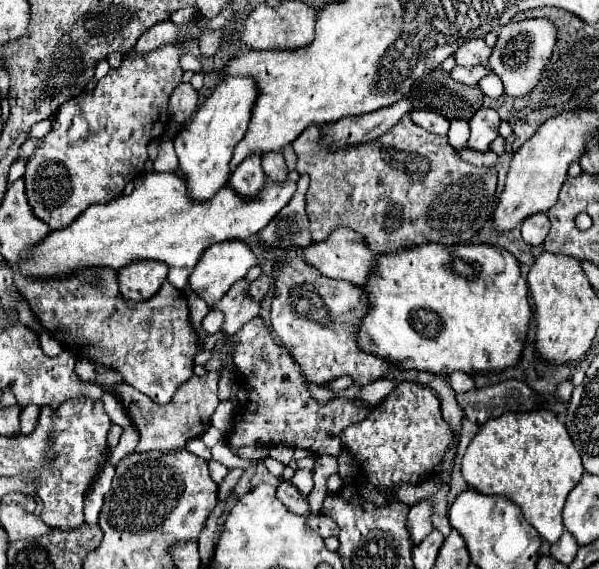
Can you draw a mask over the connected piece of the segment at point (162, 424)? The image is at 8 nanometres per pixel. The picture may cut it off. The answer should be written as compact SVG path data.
M214 370L206 372L206 376L192 376L190 380L186 380L184 384L178 386L174 398L164 406L154 404L148 396L140 394L138 390L130 388L128 384L116 386L114 388L116 398L126 406L132 422L138 424L140 442L138 442L136 452L140 454L140 452L148 452L148 450L162 450L162 452L178 450L178 448L184 448L186 440L202 436L210 426L210 416L214 414L214 410L220 404L218 394L216 394L218 380L220 380L220 374Z

